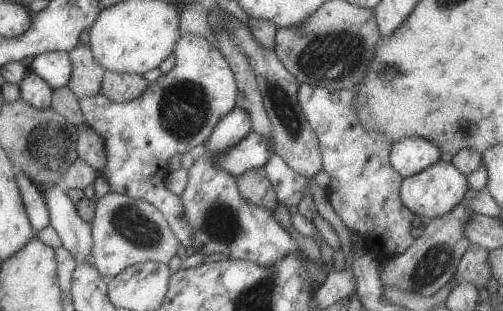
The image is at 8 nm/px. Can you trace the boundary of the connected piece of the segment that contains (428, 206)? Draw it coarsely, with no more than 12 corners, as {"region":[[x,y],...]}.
{"region":[[440,160],[405,177],[399,197],[433,220],[469,191],[467,176]]}

